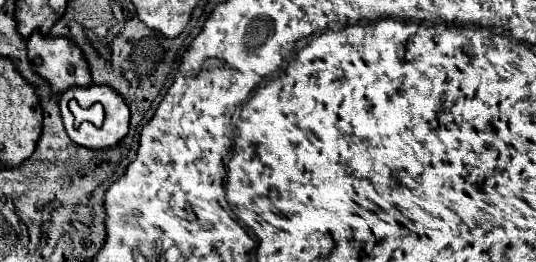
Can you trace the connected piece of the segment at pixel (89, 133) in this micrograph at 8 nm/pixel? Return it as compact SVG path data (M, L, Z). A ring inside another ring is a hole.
M90 85L88 89L68 89L68 93L62 93L60 99L60 115L62 115L62 121L64 121L64 127L66 127L66 133L68 137L76 143L76 145L82 145L86 149L108 149L108 147L114 147L126 133L128 133L128 123L130 123L130 109L128 105L124 103L124 99L114 91L114 89L108 89L106 85ZM70 99L76 99L80 107L90 107L94 103L102 103L104 107L104 123L102 127L94 127L90 123L84 123L80 127L74 127L72 123L72 117L68 113L68 101Z

